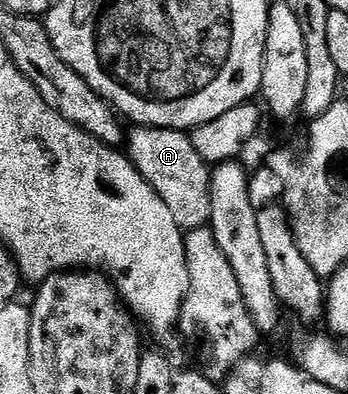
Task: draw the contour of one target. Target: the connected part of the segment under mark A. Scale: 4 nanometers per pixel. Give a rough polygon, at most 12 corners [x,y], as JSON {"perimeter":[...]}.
{"perimeter":[[136,126],[126,153],[185,232],[210,223],[212,175],[182,130]]}

